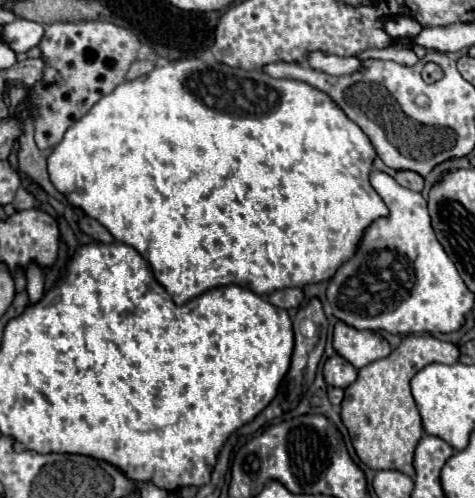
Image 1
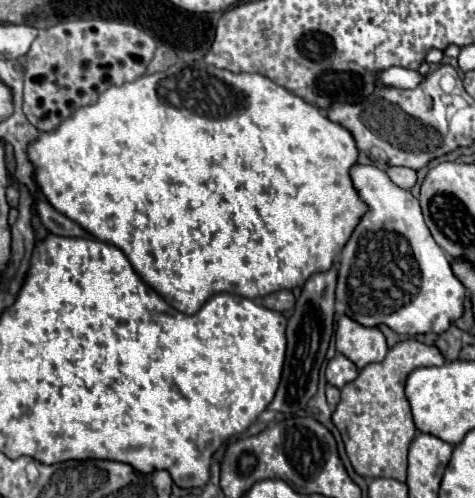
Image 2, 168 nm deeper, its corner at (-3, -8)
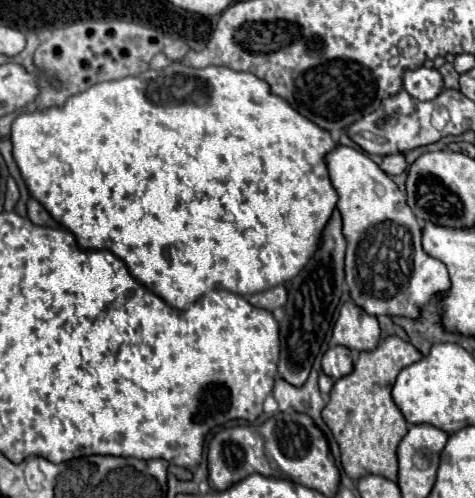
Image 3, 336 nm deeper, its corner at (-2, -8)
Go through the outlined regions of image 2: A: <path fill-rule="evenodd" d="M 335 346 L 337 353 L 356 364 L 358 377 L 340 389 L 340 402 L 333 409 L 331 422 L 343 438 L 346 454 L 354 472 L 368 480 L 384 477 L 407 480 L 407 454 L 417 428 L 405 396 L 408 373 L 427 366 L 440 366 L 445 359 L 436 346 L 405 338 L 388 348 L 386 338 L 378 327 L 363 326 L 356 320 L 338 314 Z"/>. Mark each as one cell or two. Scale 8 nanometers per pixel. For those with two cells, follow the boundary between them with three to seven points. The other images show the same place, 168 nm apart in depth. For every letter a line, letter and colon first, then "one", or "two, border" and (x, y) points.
A: two, border (389, 348), (382, 359), (371, 361), (359, 369)

